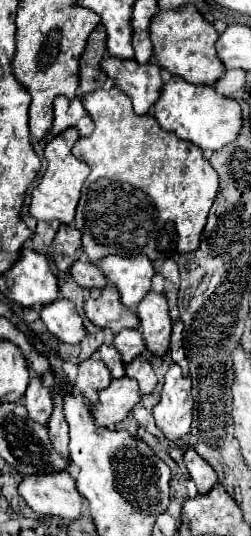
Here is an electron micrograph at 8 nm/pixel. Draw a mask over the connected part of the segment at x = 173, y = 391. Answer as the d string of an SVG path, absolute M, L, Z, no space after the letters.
M176 363L166 373L166 383L160 393L160 403L154 407L156 425L168 439L178 439L190 433L192 423L192 381L180 373Z

